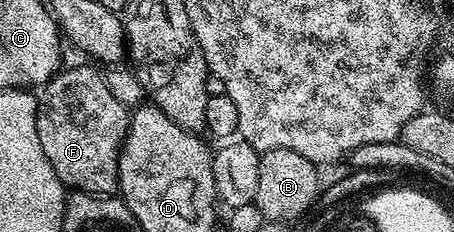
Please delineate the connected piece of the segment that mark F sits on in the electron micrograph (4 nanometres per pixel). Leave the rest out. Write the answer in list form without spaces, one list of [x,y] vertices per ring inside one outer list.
[[[92,66],[61,69],[50,81],[44,83],[36,99],[38,141],[42,144],[42,152],[46,152],[46,160],[50,160],[50,168],[54,168],[58,180],[65,188],[82,194],[112,196],[117,193],[120,184],[120,146],[124,143],[124,135],[128,133],[129,117],[129,107],[118,104],[118,99],[110,93],[104,74]]]

